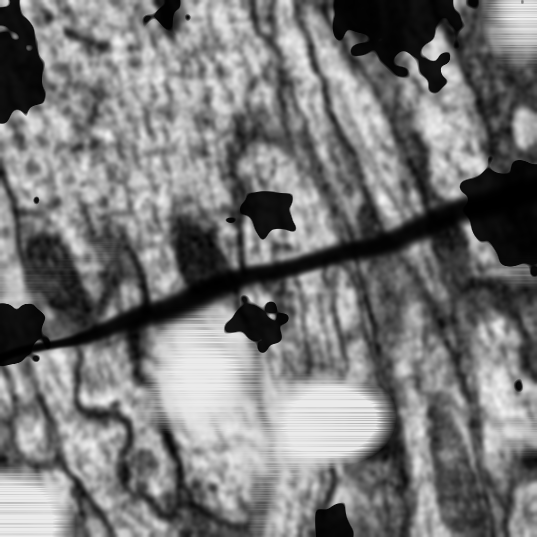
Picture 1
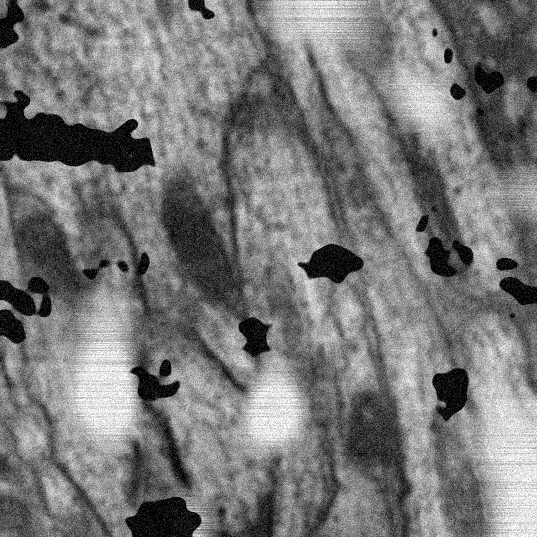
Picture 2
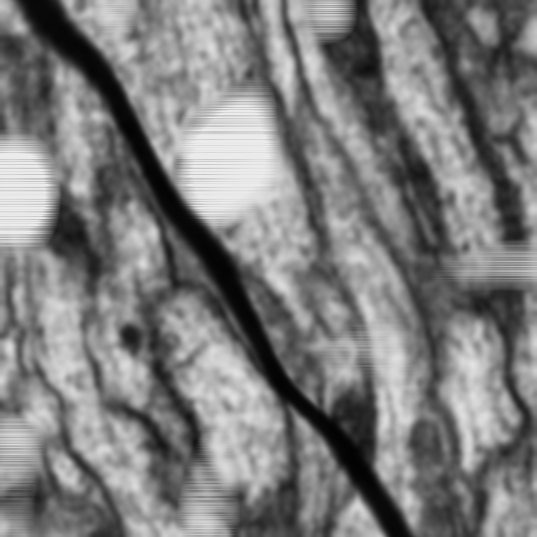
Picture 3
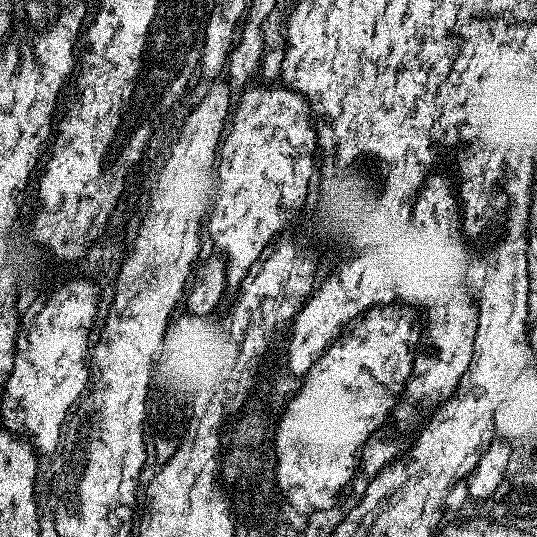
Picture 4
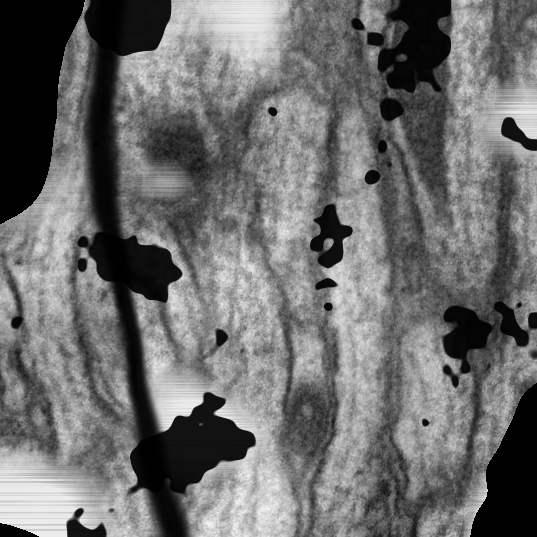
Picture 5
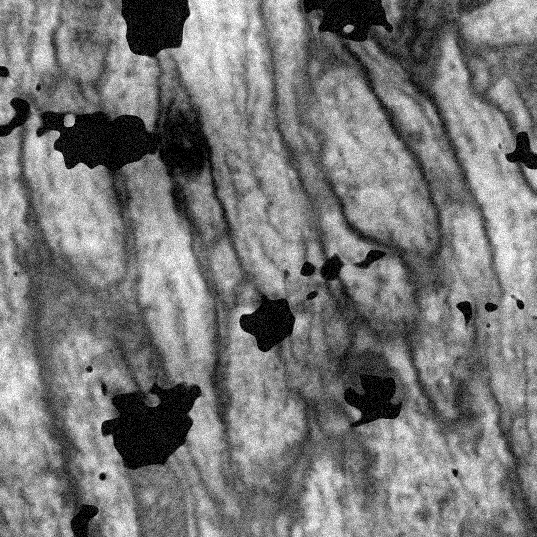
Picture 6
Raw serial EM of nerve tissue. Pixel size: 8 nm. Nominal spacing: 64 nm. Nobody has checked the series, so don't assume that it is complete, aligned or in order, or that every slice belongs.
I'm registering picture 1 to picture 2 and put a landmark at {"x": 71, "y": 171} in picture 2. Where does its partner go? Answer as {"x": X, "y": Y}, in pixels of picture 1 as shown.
{"x": 79, "y": 193}

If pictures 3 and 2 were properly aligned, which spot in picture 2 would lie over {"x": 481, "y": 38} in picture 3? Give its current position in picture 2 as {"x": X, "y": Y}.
{"x": 490, "y": 32}

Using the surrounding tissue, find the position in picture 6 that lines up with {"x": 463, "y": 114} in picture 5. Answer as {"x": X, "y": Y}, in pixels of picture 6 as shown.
{"x": 105, "y": 465}

